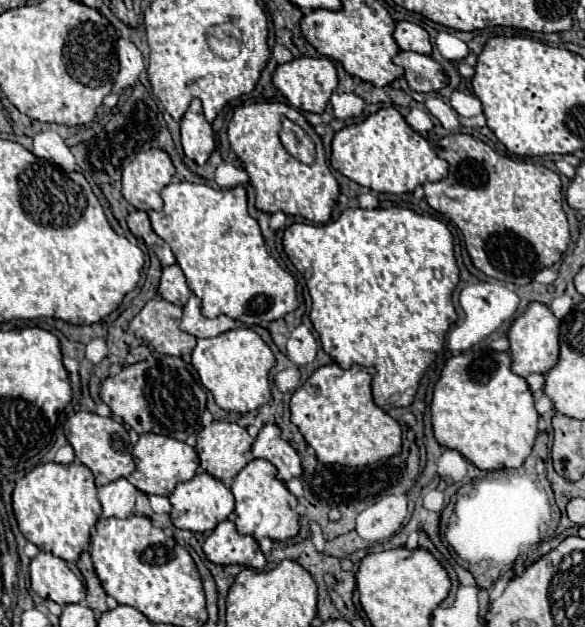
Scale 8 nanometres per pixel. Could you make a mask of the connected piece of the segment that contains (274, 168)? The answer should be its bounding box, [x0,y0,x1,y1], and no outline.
[229,102,339,224]

